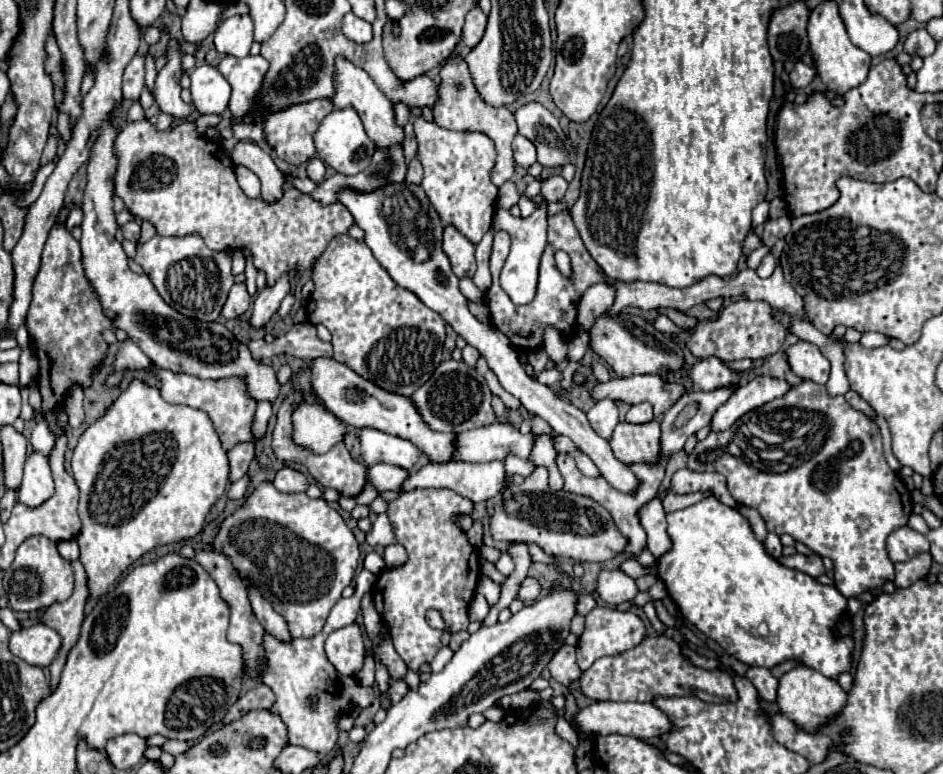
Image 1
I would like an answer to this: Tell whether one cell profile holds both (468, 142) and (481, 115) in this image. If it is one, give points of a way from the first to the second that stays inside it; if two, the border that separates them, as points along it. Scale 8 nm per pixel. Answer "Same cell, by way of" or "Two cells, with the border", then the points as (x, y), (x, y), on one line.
Two cells, with the border (435, 121), (444, 129), (457, 132), (478, 132), (488, 136), (489, 140), (493, 141), (493, 146), (496, 150), (496, 162), (493, 164), (490, 176)

